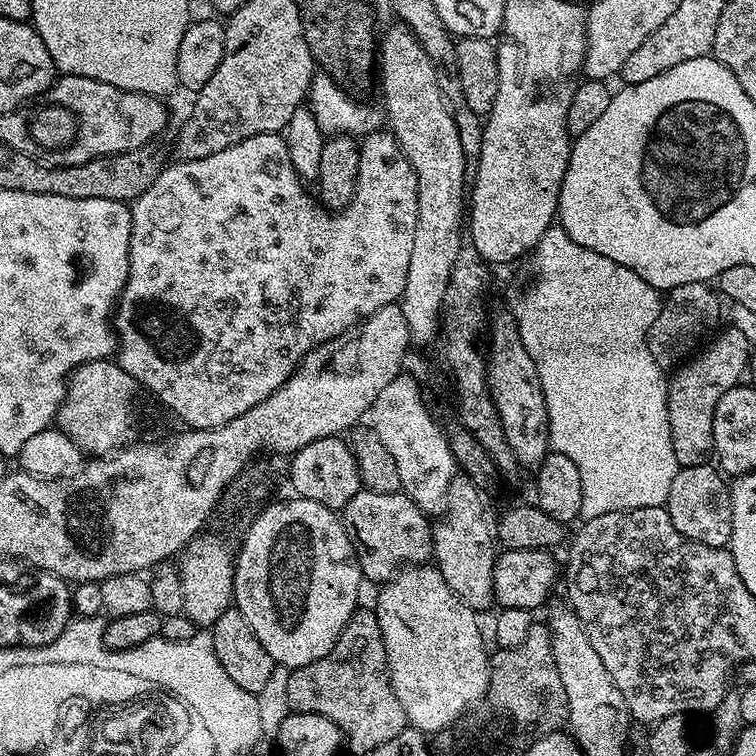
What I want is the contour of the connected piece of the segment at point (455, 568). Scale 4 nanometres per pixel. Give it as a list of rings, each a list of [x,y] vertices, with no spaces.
[[[466,475],[453,476],[447,501],[431,525],[434,567],[446,578],[446,586],[450,586],[462,602],[477,610],[493,607],[494,566],[498,555],[494,528],[491,523],[488,525],[488,512],[480,494],[481,489]]]

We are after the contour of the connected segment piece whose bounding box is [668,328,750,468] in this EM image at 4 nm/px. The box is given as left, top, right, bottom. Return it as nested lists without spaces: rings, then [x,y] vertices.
[[[728,328],[715,333],[712,345],[701,347],[671,373],[668,382],[668,417],[674,442],[674,454],[680,468],[705,463],[704,456],[713,451],[714,406],[718,398],[745,379],[750,349],[748,336],[740,328]]]

